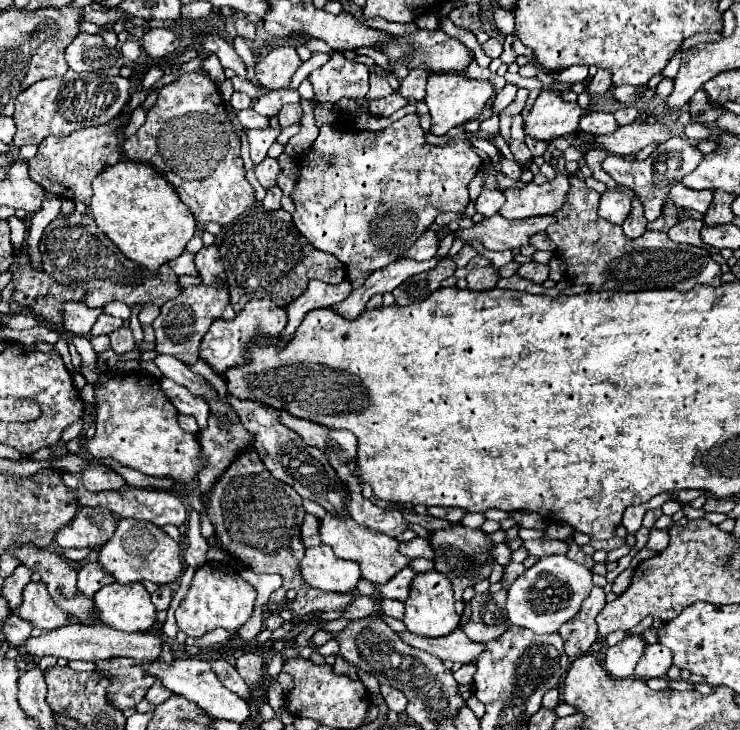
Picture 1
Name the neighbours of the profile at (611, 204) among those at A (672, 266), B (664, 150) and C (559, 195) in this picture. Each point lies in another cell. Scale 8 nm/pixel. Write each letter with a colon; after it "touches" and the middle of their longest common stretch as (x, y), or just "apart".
A: touches (602, 217)
B: touches (628, 189)
C: apart

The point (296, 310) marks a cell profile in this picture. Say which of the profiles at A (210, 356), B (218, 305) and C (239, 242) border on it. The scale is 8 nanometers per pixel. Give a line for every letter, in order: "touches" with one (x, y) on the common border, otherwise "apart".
A: touches (285, 324)
B: apart
C: touches (309, 282)

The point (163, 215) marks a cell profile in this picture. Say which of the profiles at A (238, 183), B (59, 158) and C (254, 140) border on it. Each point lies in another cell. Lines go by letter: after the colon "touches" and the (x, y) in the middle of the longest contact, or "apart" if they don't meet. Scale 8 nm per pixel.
A: touches (171, 187)
B: touches (97, 175)
C: apart

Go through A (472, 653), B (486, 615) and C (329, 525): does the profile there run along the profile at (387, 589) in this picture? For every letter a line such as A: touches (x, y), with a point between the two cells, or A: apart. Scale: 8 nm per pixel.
A: apart
B: apart
C: touches (391, 576)

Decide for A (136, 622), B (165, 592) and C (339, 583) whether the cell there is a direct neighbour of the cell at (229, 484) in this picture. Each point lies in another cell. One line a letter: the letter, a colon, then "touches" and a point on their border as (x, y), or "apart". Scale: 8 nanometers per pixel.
A: apart
B: apart
C: touches (316, 587)

